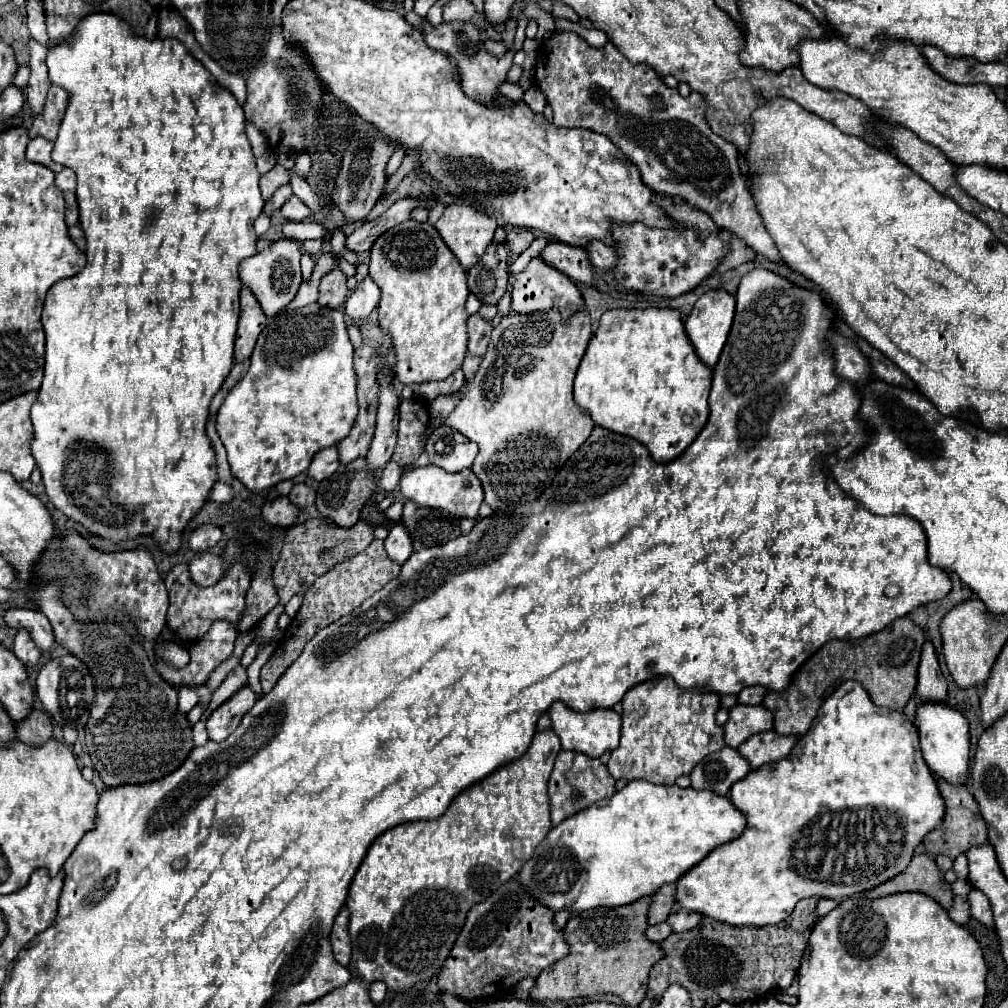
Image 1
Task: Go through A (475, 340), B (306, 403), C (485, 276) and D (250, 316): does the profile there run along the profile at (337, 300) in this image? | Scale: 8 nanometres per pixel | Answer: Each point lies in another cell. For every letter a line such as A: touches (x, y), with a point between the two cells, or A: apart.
A: apart
B: touches (328, 307)
C: apart
D: apart

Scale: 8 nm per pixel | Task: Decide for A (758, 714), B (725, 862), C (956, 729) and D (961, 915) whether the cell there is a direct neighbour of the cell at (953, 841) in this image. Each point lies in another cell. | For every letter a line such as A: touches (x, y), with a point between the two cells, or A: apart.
A: apart
B: touches (943, 814)
C: touches (950, 781)
D: apart

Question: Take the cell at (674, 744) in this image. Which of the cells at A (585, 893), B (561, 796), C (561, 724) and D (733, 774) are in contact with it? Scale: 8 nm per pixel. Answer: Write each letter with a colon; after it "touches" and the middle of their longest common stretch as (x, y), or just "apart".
A: touches (651, 782)
B: touches (610, 773)
C: touches (619, 732)
D: touches (705, 757)

